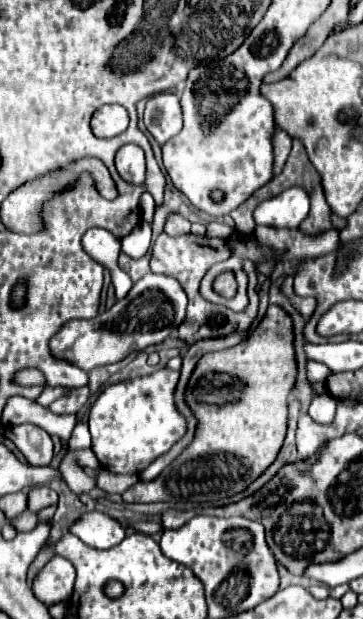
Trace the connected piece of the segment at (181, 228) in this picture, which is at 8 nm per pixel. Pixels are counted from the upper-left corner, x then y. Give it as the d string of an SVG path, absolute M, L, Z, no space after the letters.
M170 216L166 222L164 232L168 236L182 236L182 234L190 234L190 222L182 216Z

